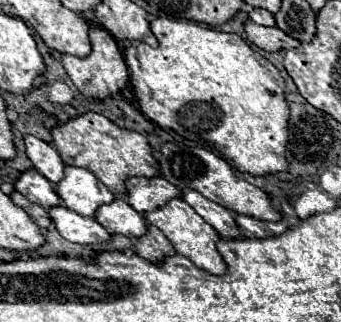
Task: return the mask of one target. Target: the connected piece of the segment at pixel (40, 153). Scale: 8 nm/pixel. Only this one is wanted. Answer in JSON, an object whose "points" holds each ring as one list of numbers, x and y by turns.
{"points":[[25,135,25,153,31,159,31,163,35,165,35,169,47,177,51,183,59,183,63,179,63,169,65,163,61,161,57,149,33,135]]}

